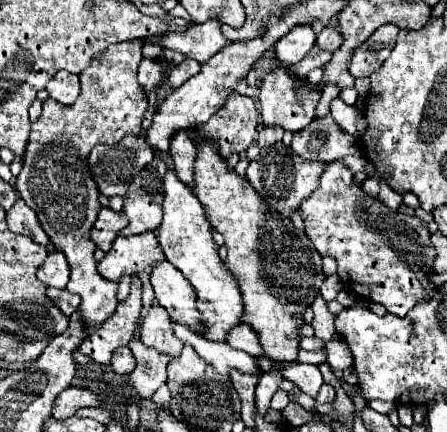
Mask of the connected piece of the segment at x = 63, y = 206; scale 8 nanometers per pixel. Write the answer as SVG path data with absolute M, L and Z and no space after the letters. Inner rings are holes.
M142 39L114 43L106 53L94 57L92 65L80 73L80 95L72 105L48 97L40 119L32 125L24 167L16 177L20 197L36 211L50 241L70 263L70 281L66 289L82 297L78 313L86 323L86 331L102 325L118 305L118 283L106 281L96 271L96 245L90 241L90 229L100 211L100 203L98 187L86 167L86 157L96 143L118 143L126 135L138 135L142 131L148 97L136 79L140 61Z

